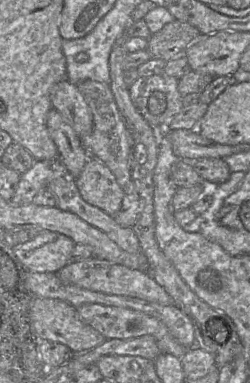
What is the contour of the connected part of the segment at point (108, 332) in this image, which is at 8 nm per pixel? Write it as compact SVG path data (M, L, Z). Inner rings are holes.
M97 303L83 304L76 310L79 317L102 334L105 339L127 340L150 335L156 339L161 354L171 354L181 358L187 351L185 347L173 338L167 327L160 320L145 313L129 308L105 306Z

